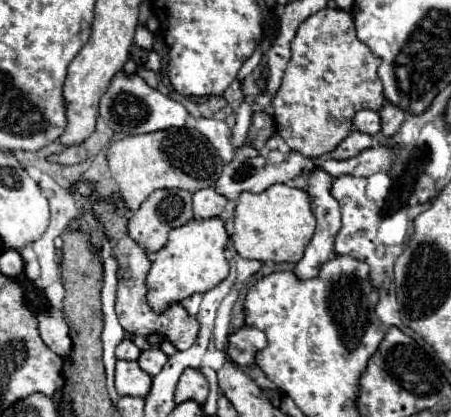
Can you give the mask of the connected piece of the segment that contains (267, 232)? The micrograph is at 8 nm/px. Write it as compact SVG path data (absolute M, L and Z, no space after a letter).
M283 183L271 185L263 193L241 193L235 209L235 251L245 259L297 263L315 231L315 215L307 191Z

